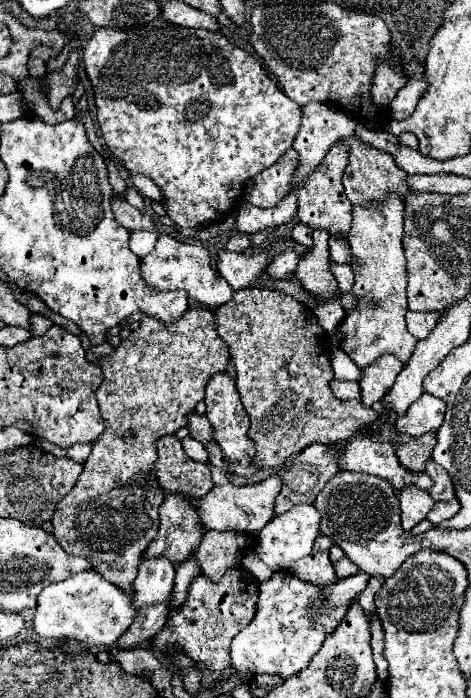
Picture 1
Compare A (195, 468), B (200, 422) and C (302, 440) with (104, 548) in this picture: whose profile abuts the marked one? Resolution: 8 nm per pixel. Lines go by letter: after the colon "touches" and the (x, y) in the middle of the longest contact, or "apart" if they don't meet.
A: touches (155, 461)
B: touches (186, 416)
C: touches (219, 334)

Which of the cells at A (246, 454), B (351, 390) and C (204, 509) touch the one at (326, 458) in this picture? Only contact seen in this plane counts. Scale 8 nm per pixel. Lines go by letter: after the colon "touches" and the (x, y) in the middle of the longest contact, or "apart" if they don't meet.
A: apart
B: apart
C: touches (278, 494)

